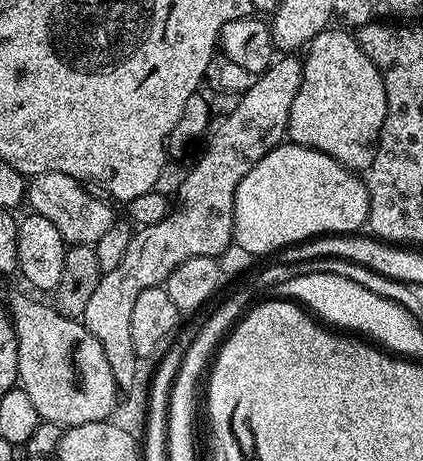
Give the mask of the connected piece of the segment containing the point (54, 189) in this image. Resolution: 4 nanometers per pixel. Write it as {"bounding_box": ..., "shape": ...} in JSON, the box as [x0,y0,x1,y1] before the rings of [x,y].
{"bounding_box":[26,173,116,246],"shape":[[[35,173],[29,178],[26,197],[28,205],[30,201],[29,208],[49,219],[70,245],[93,246],[113,227],[116,214],[109,200],[101,201],[86,189],[89,188],[83,182],[63,173]]]}

